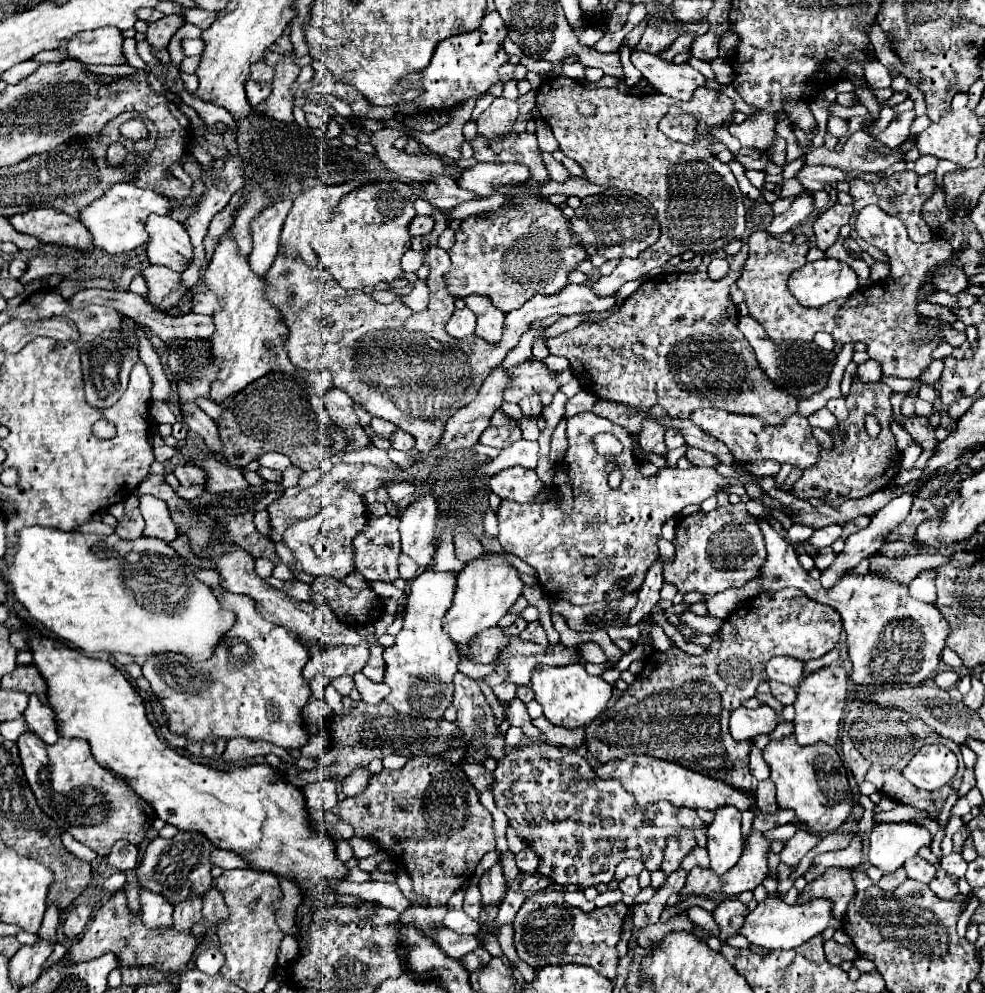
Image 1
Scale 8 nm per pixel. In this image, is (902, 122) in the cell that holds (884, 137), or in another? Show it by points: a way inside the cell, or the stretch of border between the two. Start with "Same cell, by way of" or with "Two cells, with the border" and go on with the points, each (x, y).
Same cell, by way of (895, 130)

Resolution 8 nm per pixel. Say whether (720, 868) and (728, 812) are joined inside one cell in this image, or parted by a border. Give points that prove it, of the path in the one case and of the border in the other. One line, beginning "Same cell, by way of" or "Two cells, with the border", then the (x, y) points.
Same cell, by way of (724, 841)

